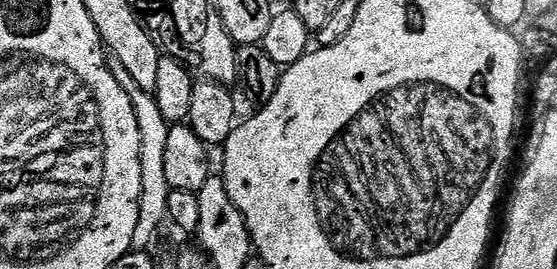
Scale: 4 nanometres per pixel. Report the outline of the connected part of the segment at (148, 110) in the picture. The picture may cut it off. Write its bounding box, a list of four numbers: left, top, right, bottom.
[109,58,171,252]

